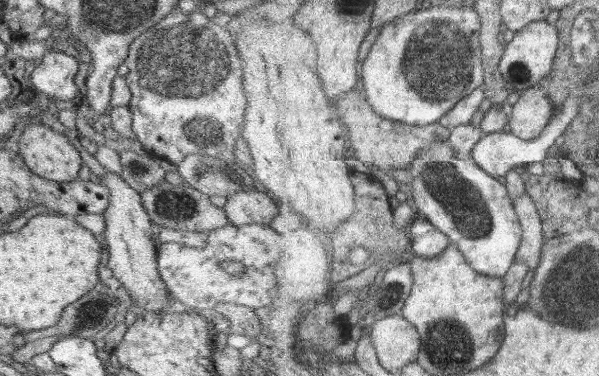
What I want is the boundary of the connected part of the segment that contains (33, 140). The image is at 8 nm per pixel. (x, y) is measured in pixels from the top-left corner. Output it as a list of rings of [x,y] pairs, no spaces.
[[[42,123],[26,125],[18,139],[19,153],[23,157],[24,163],[37,176],[58,183],[71,182],[79,177],[78,173],[83,165],[82,157],[73,145],[71,137],[64,137],[62,133],[50,128]]]

